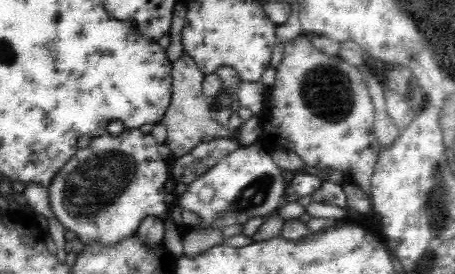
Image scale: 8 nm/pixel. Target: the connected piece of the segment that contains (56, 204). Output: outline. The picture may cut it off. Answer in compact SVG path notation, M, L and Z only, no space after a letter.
M137 127L132 129L125 128L124 131L116 137L109 135L107 132L101 136L93 137L86 148L76 150L76 153L71 156L71 160L54 176L53 181L51 181L51 184L48 186L48 199L52 213L55 214L57 220L66 230L75 232L76 238L82 243L91 242L91 240L94 239L95 242L101 242L103 244L119 242L121 238L127 238L128 235L136 234L137 229L141 224L141 220L146 216L161 217L161 219L165 221L165 234L163 236L164 245L167 246L168 251L173 256L180 257L184 254L183 235L185 228L179 227L173 222L170 215L170 207L167 207L167 204L165 203L165 182L167 182L167 179L171 178L170 164L166 163L161 157L161 154L157 149L159 145L160 144L155 141L155 137L151 136L150 133L142 133Z

